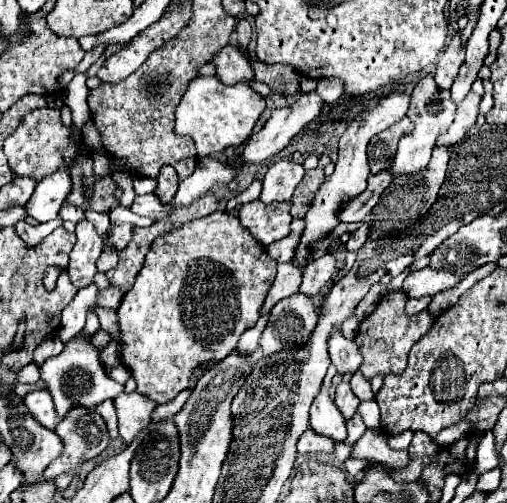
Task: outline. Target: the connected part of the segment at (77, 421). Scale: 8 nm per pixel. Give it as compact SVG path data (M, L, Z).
M83 407L71 409L65 419L55 427L65 449L47 471L45 479L53 479L65 471L81 467L85 461L97 457L109 443L109 433L105 421L95 411L83 411Z

